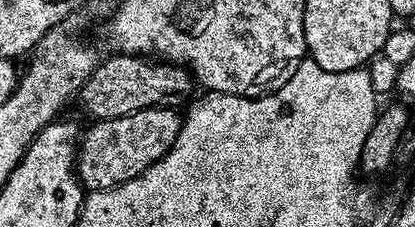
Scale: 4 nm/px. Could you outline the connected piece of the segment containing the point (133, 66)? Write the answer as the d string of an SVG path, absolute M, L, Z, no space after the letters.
M111 54L108 60L107 57L100 59L99 64L93 70L93 74L83 83L77 95L77 104L79 102L80 106L91 115L92 121L112 120L113 118L128 116L137 110L149 110L157 107L182 109L192 99L193 93L191 91L194 88L197 88L197 84L190 71L179 67L177 64L168 64L162 60L145 56Z

